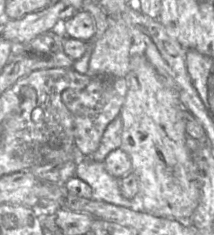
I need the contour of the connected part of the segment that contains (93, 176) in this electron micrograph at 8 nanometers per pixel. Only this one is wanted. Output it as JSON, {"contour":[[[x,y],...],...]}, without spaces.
{"contour":[[[88,157],[77,158],[75,177],[87,183],[92,190],[92,200],[122,206],[132,210],[141,210],[138,207],[138,196],[126,199],[122,196],[119,181],[111,176],[103,162],[93,161]]]}

